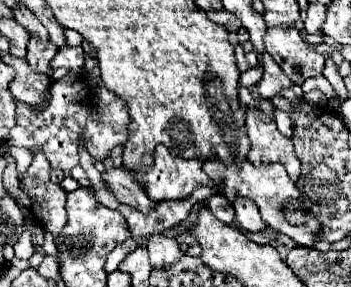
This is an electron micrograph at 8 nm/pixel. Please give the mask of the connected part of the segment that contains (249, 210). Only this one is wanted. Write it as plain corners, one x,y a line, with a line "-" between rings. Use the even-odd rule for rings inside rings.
239,197
233,203
233,209
235,209
235,215
237,215
239,227
245,229
247,233
261,233
261,231
267,229
265,221
261,219
261,213
259,213
259,209
257,209
257,205
253,201

